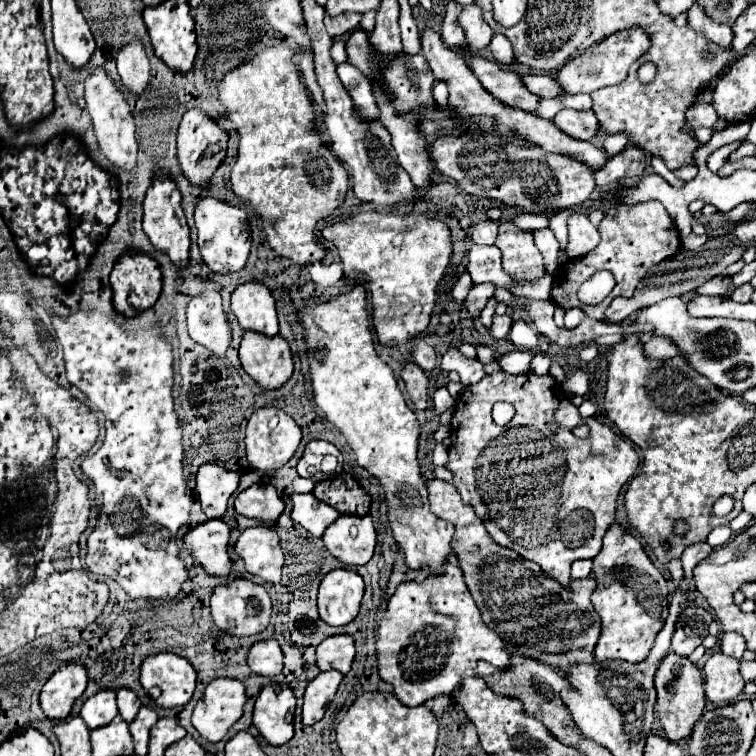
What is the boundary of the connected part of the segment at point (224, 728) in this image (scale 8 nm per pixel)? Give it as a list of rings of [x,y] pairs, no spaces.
[[[215,678],[207,684],[193,710],[195,730],[209,742],[219,742],[243,716],[247,702],[243,682],[235,678]]]

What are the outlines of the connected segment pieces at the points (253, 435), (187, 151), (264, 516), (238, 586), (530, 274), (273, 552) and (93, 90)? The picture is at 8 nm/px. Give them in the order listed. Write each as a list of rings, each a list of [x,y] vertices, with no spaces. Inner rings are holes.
[[[267,406],[267,408],[259,408],[251,414],[249,424],[247,424],[245,444],[247,444],[247,460],[251,462],[253,468],[257,468],[261,472],[273,472],[273,470],[281,468],[295,454],[299,442],[301,442],[301,428],[287,412]],[[273,416],[279,418],[279,424],[275,428],[269,428],[269,422]]]
[[[193,108],[193,110],[187,110],[183,114],[181,126],[177,130],[177,150],[179,150],[177,156],[179,156],[181,168],[183,168],[183,172],[191,184],[203,186],[211,180],[211,176],[215,174],[215,170],[219,168],[219,164],[225,158],[227,138],[229,138],[227,130],[219,128],[217,122],[209,114],[205,114],[203,110]]]
[[[257,482],[235,498],[235,510],[247,518],[275,522],[285,510],[285,504],[271,484]]]
[[[235,578],[235,580],[227,582],[227,584],[219,584],[213,590],[213,596],[211,596],[211,616],[213,616],[213,622],[223,632],[229,632],[233,636],[259,634],[259,630],[265,630],[267,624],[269,624],[271,598],[269,598],[267,590],[261,584],[255,584],[255,582],[243,580],[243,578]]]
[[[501,222],[495,246],[502,252],[503,270],[517,280],[533,280],[545,274],[531,232],[517,228],[513,222]]]
[[[271,526],[247,528],[239,536],[235,552],[243,558],[249,574],[259,576],[261,580],[271,584],[277,584],[281,580],[285,556],[279,546],[279,536]]]
[[[103,66],[95,68],[87,80],[85,80],[85,102],[87,110],[93,118],[95,136],[99,142],[99,150],[121,170],[135,172],[135,160],[137,160],[137,140],[135,140],[135,122],[131,108],[127,100],[123,98],[123,92],[117,88],[113,78],[107,74]]]

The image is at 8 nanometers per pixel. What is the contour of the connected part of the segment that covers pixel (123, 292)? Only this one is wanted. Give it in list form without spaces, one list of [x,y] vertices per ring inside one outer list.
[[[125,252],[111,272],[113,306],[123,316],[135,316],[155,304],[161,292],[161,270],[145,252]]]

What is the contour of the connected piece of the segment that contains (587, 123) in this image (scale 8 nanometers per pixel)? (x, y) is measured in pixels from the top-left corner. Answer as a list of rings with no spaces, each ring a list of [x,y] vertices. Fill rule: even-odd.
[[[561,110],[555,118],[553,124],[561,128],[565,134],[577,138],[577,140],[591,140],[597,136],[601,130],[599,120],[595,118],[593,110],[587,112],[577,112],[577,110]]]

